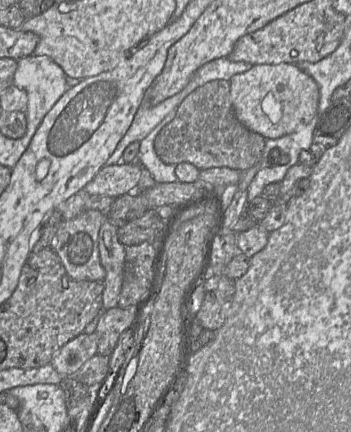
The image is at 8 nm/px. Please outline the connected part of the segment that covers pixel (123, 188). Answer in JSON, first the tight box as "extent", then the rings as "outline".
{"extent":[84,161,142,198],"outline":[[[137,161],[133,163],[106,164],[84,187],[84,190],[90,195],[104,195],[112,198],[134,192],[142,168]]]}

